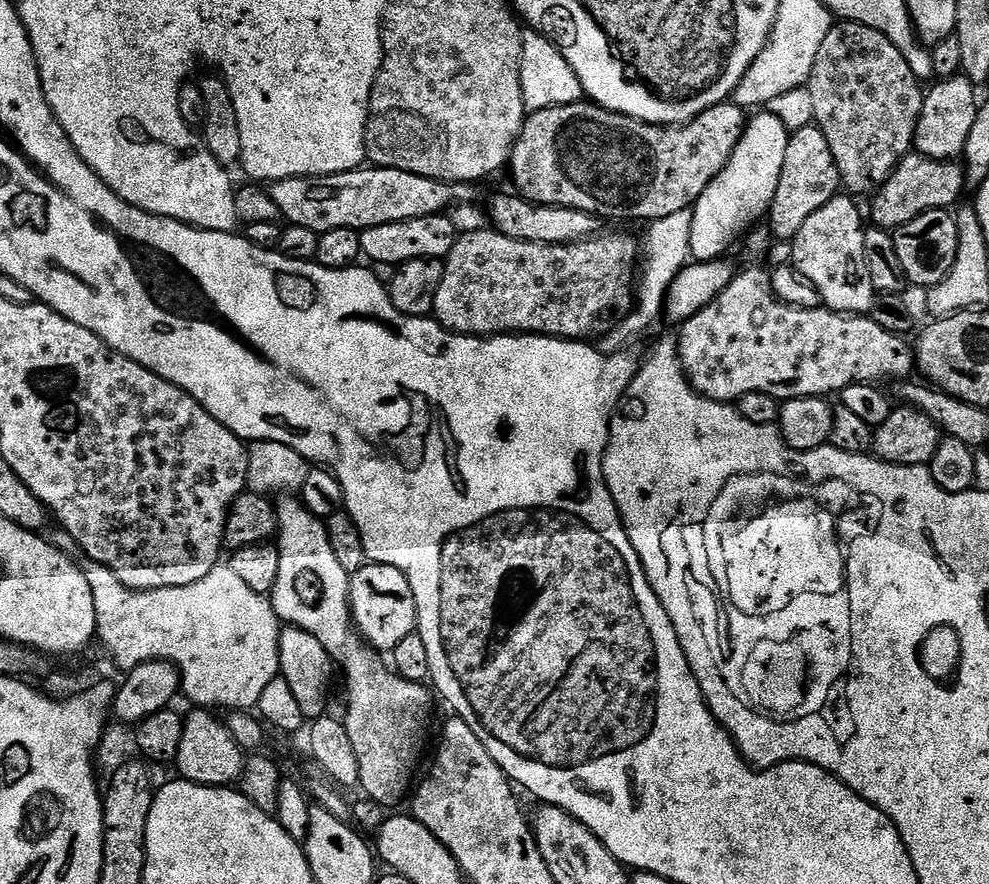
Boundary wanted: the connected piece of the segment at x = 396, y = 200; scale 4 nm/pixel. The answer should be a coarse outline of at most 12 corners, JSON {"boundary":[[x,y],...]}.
{"boundary":[[361,166],[271,181],[294,226],[322,233],[438,216],[475,198]]}

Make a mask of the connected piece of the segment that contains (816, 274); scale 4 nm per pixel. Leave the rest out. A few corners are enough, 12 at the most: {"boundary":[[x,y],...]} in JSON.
{"boundary":[[837,194],[790,242],[823,307],[871,313],[857,201]]}

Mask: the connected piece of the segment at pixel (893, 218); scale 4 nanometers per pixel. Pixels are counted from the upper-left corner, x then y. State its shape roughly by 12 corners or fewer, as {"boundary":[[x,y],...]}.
{"boundary":[[913,150],[871,197],[871,223],[895,230],[955,209],[957,161]]}

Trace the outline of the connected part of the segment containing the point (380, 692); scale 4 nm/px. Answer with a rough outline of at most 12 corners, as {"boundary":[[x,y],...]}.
{"boundary":[[284,494],[276,617],[348,687],[359,787],[409,795],[432,696],[352,622],[328,525]]}

